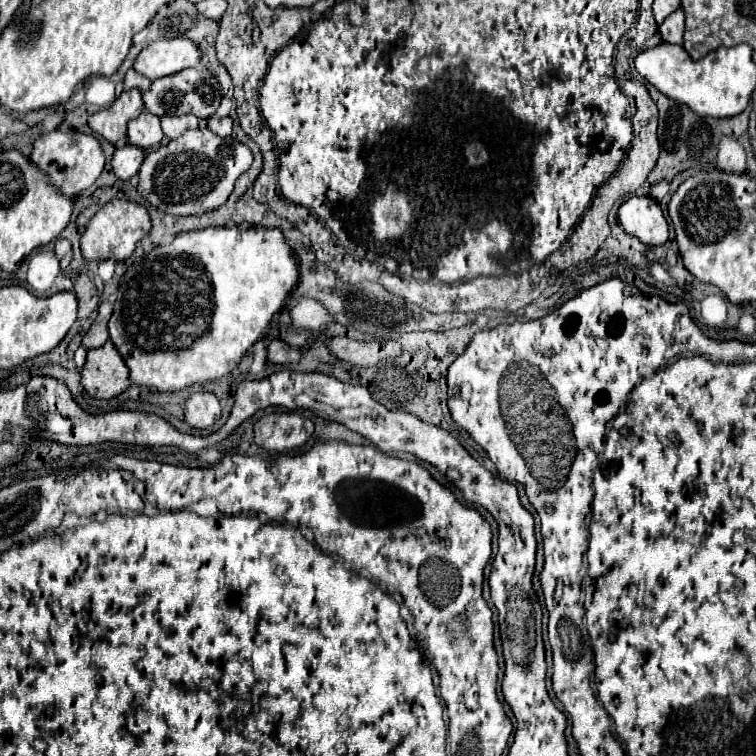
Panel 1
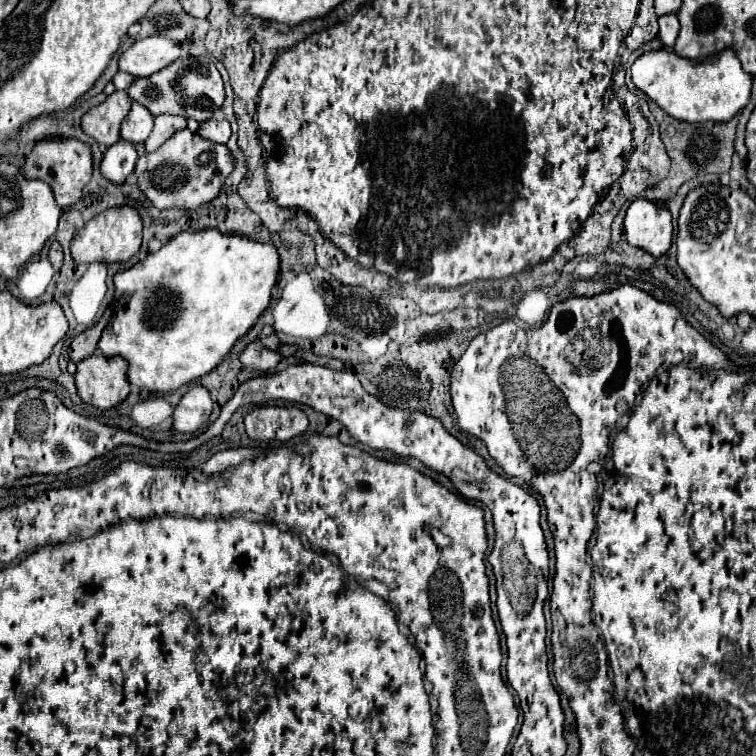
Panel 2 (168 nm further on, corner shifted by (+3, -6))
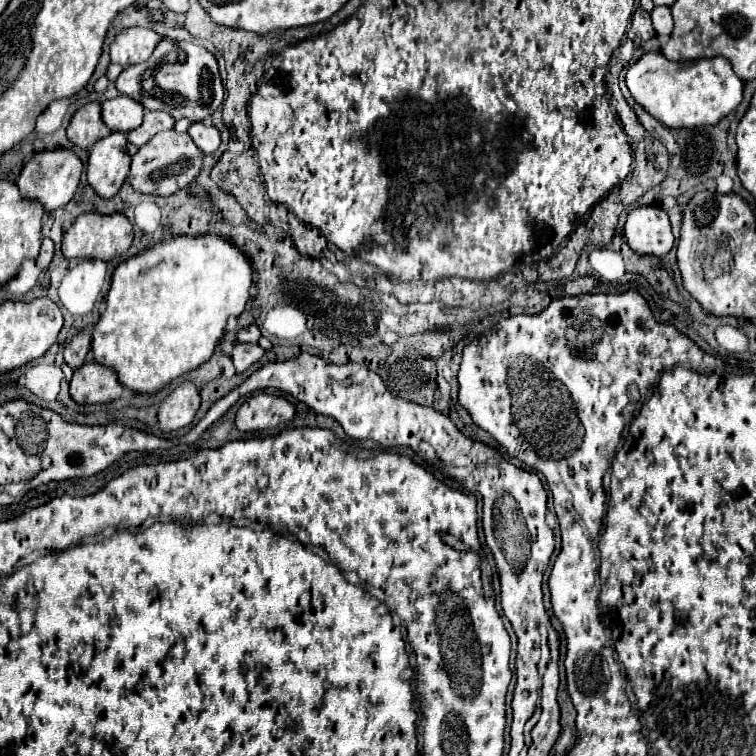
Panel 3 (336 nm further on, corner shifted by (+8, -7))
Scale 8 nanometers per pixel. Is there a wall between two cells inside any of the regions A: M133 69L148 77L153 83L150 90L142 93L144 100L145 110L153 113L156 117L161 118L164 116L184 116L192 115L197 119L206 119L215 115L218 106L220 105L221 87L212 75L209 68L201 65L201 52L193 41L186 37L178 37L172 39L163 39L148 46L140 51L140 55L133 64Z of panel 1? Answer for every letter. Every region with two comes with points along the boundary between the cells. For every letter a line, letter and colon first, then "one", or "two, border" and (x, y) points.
A: two, border (200, 65), (188, 69), (183, 68), (178, 72), (157, 78), (153, 82)

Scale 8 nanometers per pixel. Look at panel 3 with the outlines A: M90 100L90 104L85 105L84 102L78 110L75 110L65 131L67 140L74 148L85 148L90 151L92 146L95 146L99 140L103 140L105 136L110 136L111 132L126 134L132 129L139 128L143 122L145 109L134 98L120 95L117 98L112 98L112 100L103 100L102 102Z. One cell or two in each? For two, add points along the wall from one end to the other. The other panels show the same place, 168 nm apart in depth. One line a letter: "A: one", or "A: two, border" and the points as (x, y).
A: two, border (101, 102), (101, 119), (111, 131)

